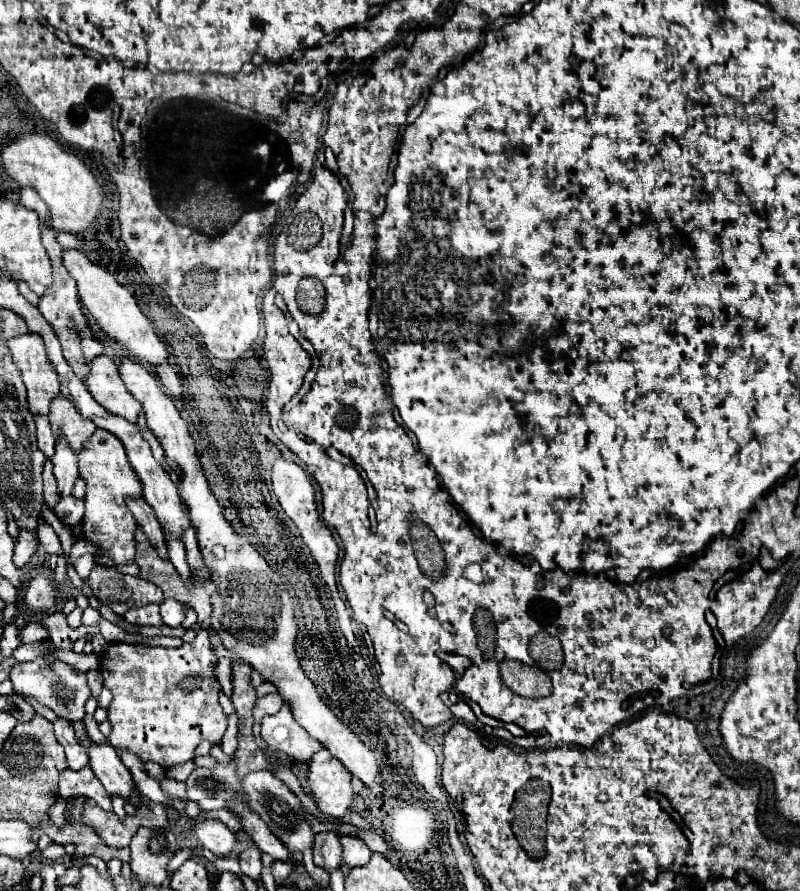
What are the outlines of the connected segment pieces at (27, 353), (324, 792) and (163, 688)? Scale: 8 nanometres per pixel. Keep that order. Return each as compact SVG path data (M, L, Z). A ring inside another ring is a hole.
M26 332L6 340L12 362L18 366L28 390L28 408L46 414L50 400L60 394L58 374L46 356L46 346L40 334Z
M326 748L310 758L308 786L318 810L324 816L344 818L354 800L350 772Z
M200 630L190 644L180 648L164 646L142 646L142 644L110 644L100 660L100 672L104 686L112 690L114 698L108 706L108 720L112 722L112 732L108 736L112 746L126 748L138 754L144 762L158 762L162 768L172 768L194 758L194 750L200 740L210 740L218 744L226 730L226 714L218 704L220 684L214 680L212 666L216 664L216 654L212 650L206 630Z

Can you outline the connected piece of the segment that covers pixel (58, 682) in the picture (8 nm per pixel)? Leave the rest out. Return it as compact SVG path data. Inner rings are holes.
M44 654L32 662L20 662L10 670L10 680L14 684L14 692L26 698L36 698L40 704L54 710L60 718L76 722L84 718L84 704L90 698L90 688L86 682L86 674L76 670L74 666L54 658L52 654Z

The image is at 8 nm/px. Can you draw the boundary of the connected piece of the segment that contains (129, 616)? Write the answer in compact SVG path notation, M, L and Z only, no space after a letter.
M148 604L142 608L128 610L124 614L124 620L128 620L130 624L138 624L138 626L162 626L164 624L158 612L158 604Z

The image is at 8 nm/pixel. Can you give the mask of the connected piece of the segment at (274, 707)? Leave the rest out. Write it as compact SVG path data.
M274 692L274 694L266 694L262 698L256 700L256 706L254 706L254 720L260 722L266 714L276 714L280 708L282 708L282 700L280 696Z

